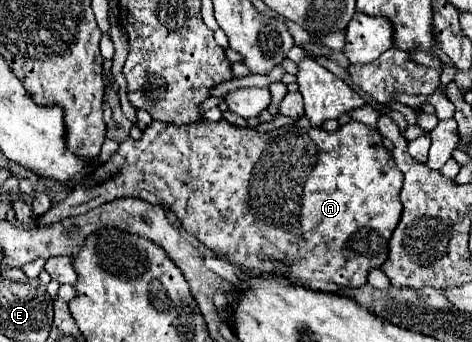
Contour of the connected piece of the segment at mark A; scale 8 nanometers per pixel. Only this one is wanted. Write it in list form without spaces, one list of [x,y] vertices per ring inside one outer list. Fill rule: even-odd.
[[[204,119],[180,127],[152,121],[142,133],[142,139],[122,141],[112,159],[100,165],[94,175],[116,177],[106,179],[96,187],[74,187],[64,201],[52,205],[50,211],[38,217],[38,225],[54,225],[66,217],[82,215],[120,197],[140,197],[148,203],[168,205],[190,235],[210,251],[226,255],[234,265],[264,277],[282,269],[286,277],[302,283],[330,281],[340,287],[362,287],[368,271],[382,267],[386,261],[390,235],[402,215],[398,197],[404,175],[384,147],[380,131],[358,121],[338,127],[334,133],[320,127],[302,129],[296,125],[258,133],[248,127],[236,129],[226,119],[218,123]],[[264,261],[278,261],[284,265],[262,265]]]

